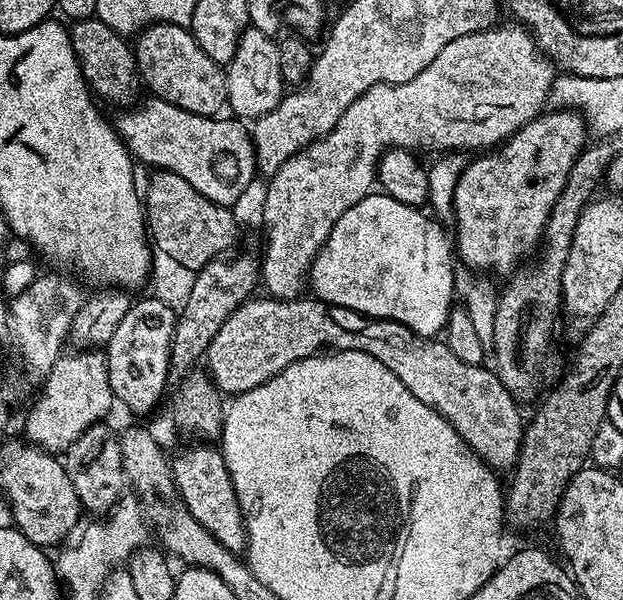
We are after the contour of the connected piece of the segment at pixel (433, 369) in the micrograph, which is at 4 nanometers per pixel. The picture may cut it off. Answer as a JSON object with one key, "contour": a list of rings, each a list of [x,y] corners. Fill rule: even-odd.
{"contour":[[[249,298],[240,304],[208,346],[206,371],[221,393],[254,390],[282,374],[286,366],[321,350],[365,352],[370,358],[378,358],[418,402],[426,402],[426,406],[442,414],[489,468],[515,469],[526,420],[516,409],[517,399],[491,367],[462,362],[443,339],[420,336],[397,320],[377,320],[315,298],[256,299]]]}

